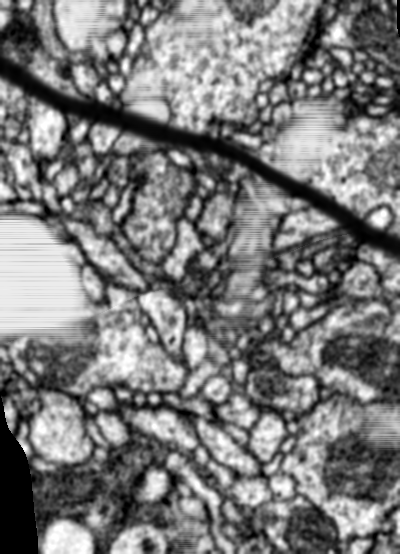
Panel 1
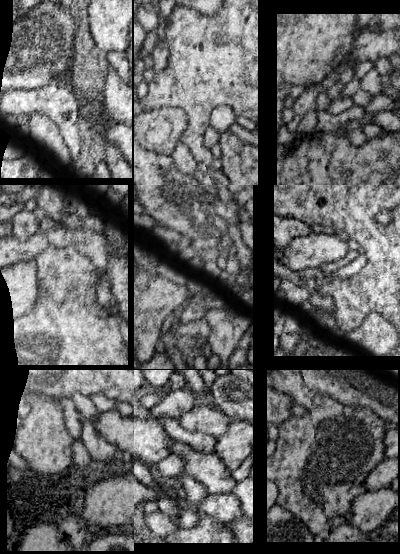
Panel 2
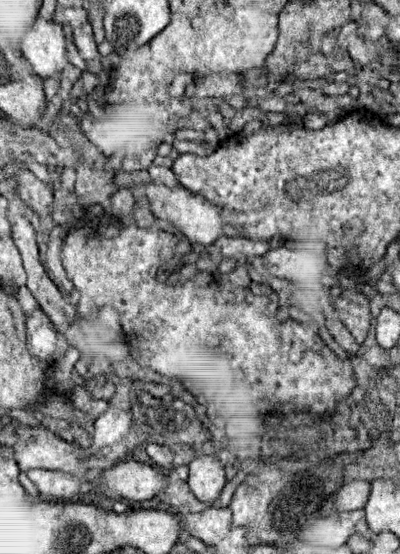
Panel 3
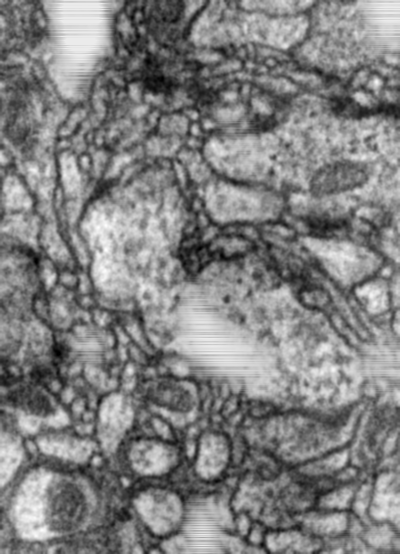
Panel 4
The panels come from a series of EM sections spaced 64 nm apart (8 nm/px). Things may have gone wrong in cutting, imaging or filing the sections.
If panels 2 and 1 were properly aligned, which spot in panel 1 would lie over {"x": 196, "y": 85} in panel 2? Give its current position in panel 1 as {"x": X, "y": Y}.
{"x": 185, "y": 97}

